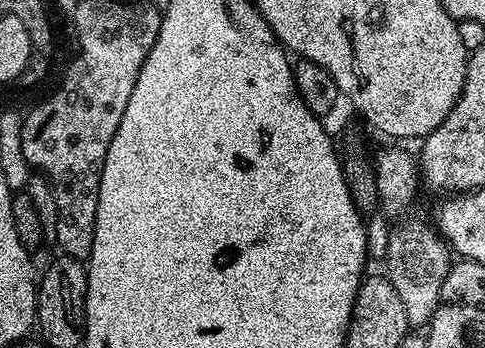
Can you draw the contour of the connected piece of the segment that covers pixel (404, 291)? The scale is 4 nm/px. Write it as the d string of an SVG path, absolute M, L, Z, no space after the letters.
M407 222L388 236L385 277L391 281L393 288L397 288L397 296L401 296L401 304L405 304L405 316L412 327L426 327L430 323L441 296L441 284L445 284L445 276L452 265L453 251L434 225Z

